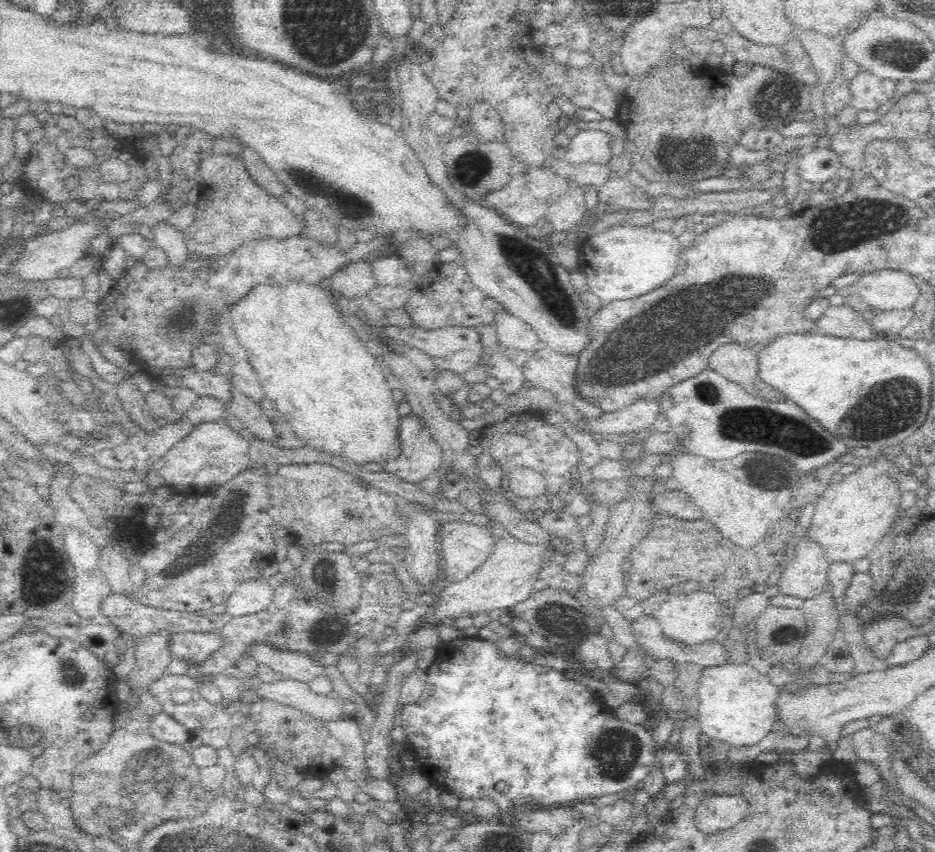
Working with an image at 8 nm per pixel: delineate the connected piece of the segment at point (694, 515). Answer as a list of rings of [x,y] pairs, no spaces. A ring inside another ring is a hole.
[[[658,487],[651,496],[654,508],[676,518],[696,520],[703,516],[703,511],[698,508],[690,497],[684,495],[680,488],[675,490]]]

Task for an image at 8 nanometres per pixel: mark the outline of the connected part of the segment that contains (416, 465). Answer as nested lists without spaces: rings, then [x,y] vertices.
[[[410,416],[400,419],[396,428],[396,443],[396,456],[402,459],[398,478],[406,482],[416,485],[436,472],[443,461],[440,449],[418,419]]]

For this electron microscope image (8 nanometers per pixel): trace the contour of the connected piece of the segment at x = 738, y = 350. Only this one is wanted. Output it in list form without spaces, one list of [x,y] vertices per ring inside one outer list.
[[[728,342],[715,349],[708,356],[708,369],[712,369],[720,376],[740,384],[746,392],[758,392],[758,396],[766,396],[766,400],[778,400],[780,396],[758,380],[758,352],[744,344]]]

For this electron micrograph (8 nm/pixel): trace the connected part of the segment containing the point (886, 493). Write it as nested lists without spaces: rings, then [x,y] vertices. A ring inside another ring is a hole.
[[[879,456],[870,465],[861,464],[854,469],[858,472],[832,484],[817,499],[814,516],[804,538],[822,546],[828,562],[854,562],[864,558],[898,516],[896,510],[900,510],[900,492],[894,484],[894,478],[886,475],[890,466],[892,461],[887,456]],[[886,486],[892,490],[887,490]]]

